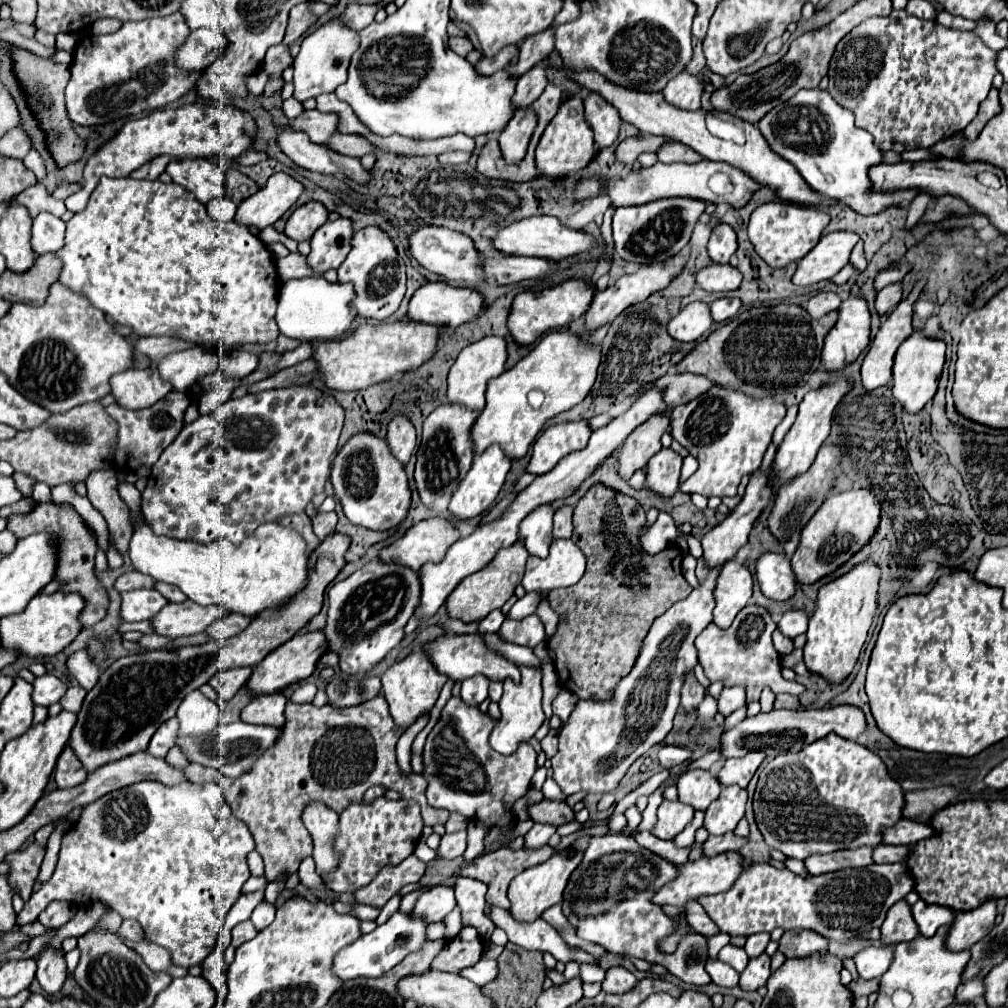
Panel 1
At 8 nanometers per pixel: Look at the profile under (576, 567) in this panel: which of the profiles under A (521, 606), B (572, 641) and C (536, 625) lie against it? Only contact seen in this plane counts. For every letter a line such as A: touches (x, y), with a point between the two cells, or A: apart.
A: touches (538, 591)
B: touches (584, 568)
C: apart

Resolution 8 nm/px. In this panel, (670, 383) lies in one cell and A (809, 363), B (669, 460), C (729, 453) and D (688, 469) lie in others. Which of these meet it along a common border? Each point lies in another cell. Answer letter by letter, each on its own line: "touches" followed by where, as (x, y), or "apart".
A: touches (694, 374)
B: apart
C: touches (692, 398)
D: apart

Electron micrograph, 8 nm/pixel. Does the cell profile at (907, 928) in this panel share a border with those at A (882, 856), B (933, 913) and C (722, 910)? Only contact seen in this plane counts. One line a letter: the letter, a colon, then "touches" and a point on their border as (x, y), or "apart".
A: apart
B: touches (914, 920)
C: touches (888, 910)

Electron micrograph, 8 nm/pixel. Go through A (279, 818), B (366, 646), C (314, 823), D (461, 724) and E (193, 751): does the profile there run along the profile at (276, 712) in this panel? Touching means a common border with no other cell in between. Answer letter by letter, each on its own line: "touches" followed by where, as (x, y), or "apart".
A: touches (283, 714)
B: apart
C: apart
D: apart
E: touches (259, 724)

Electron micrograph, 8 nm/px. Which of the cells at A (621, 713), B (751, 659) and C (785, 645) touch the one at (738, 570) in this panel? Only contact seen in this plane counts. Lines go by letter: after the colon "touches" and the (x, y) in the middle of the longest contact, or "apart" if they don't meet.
A: touches (713, 594)
B: touches (733, 619)
C: apart

